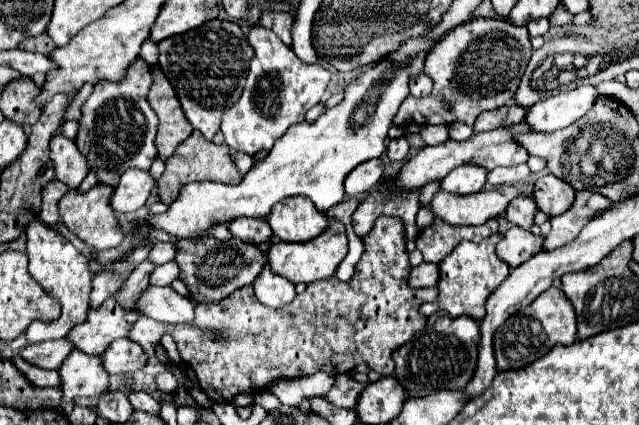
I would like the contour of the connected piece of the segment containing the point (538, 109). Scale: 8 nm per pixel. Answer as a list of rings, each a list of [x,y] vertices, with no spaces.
[[[578,86],[568,92],[558,92],[528,108],[524,122],[530,132],[554,132],[582,118],[598,98],[594,86]]]

